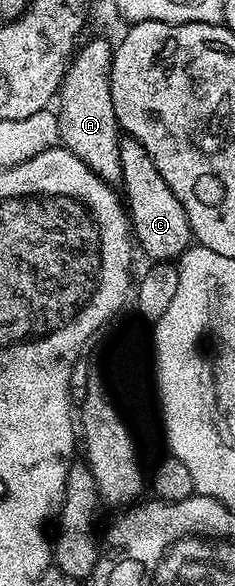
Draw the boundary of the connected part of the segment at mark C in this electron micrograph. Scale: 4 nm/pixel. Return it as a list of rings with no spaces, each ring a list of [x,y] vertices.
[[[124,135],[120,142],[121,192],[125,197],[125,207],[129,213],[134,243],[148,256],[151,262],[175,262],[192,247],[193,237],[185,206],[177,202],[177,194],[169,190],[165,178],[157,174],[153,158],[134,138]]]

